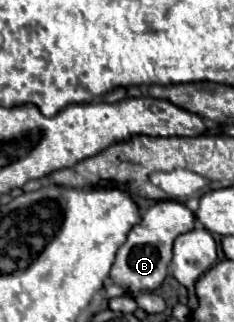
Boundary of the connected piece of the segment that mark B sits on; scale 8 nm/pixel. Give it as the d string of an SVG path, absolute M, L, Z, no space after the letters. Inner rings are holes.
M158 201L152 205L140 219L136 227L128 233L126 243L118 249L116 261L112 265L110 277L116 285L122 285L128 289L130 297L136 297L140 291L156 289L164 277L166 267L172 259L172 243L180 233L192 231L196 227L196 215L192 209L188 209L184 203L178 201Z

